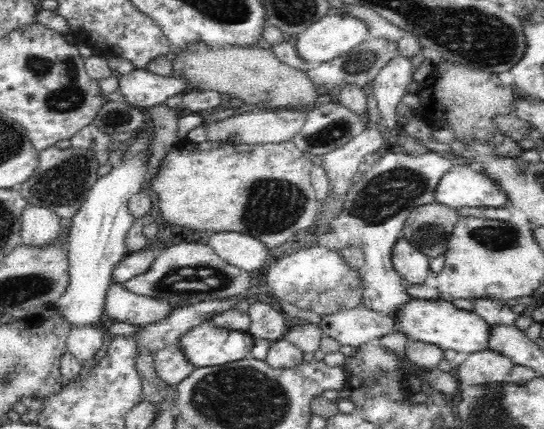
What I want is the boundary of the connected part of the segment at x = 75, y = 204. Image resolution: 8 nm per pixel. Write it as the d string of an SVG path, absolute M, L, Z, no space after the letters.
M52 146L39 152L39 165L35 173L19 187L19 191L29 205L51 208L61 221L69 221L85 203L89 191L97 182L98 165L89 150L73 147L57 149Z

